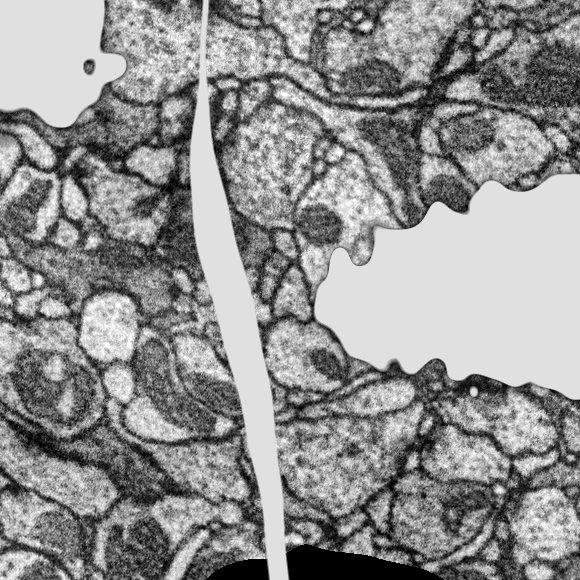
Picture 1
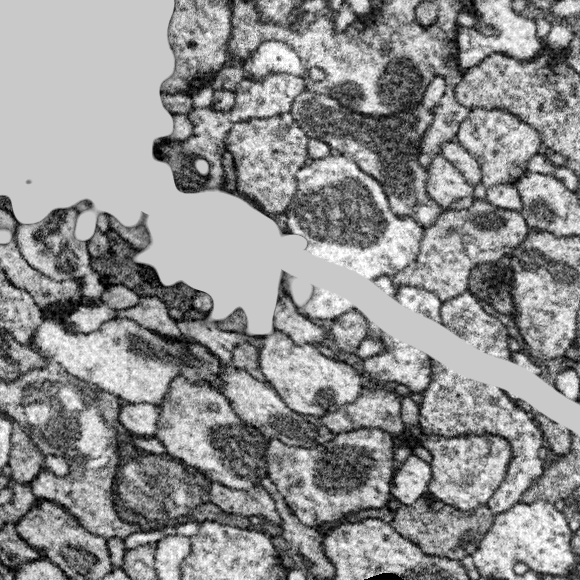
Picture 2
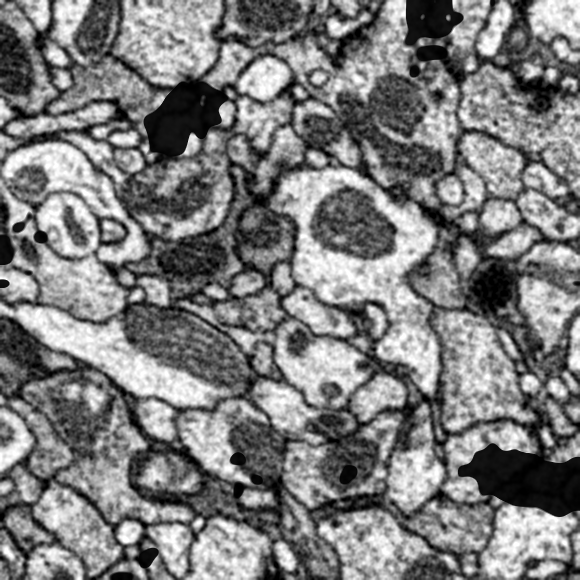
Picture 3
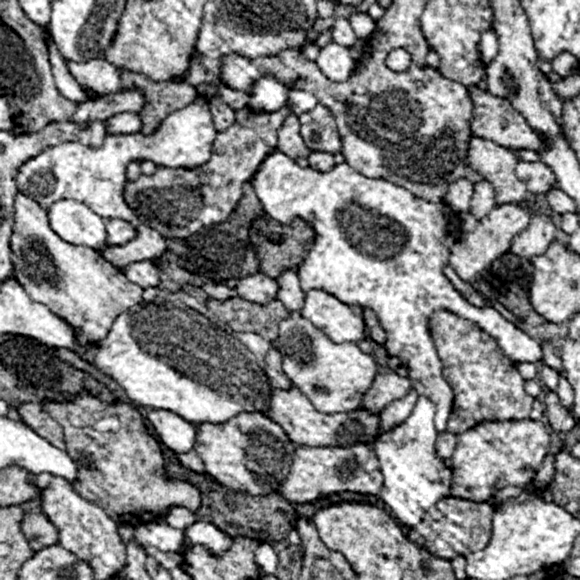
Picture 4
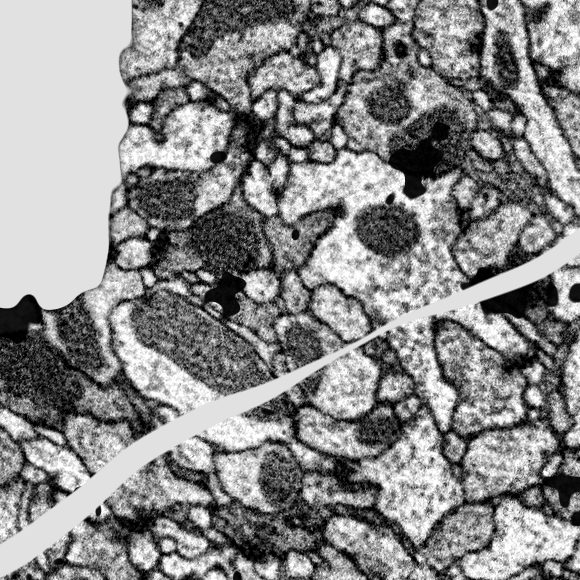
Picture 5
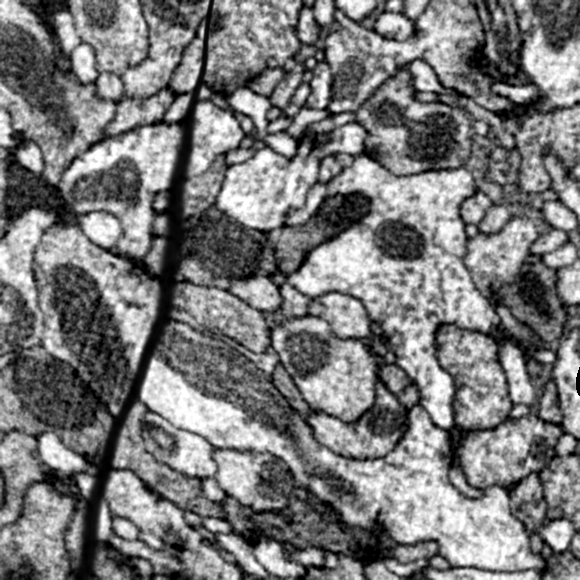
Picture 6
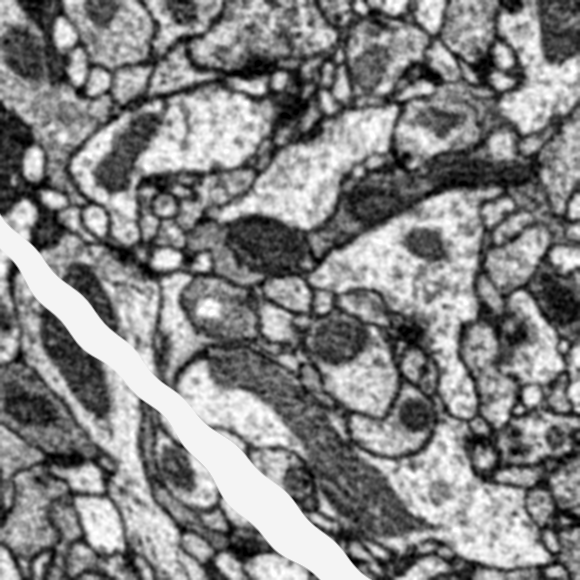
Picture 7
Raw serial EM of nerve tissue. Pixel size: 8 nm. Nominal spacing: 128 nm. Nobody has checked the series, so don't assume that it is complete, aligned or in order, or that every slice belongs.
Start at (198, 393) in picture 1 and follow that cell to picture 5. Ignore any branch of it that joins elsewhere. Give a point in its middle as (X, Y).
(368, 438)

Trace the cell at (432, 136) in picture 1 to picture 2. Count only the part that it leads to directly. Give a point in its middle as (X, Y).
(454, 153)

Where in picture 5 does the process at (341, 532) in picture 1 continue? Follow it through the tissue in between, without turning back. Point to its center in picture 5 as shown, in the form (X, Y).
(469, 528)

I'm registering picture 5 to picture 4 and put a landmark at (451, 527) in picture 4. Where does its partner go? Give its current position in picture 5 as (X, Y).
(455, 534)

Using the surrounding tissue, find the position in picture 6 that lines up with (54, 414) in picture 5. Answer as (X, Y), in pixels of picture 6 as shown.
(75, 428)

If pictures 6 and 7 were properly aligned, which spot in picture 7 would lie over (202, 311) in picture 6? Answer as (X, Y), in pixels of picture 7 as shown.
(230, 310)

